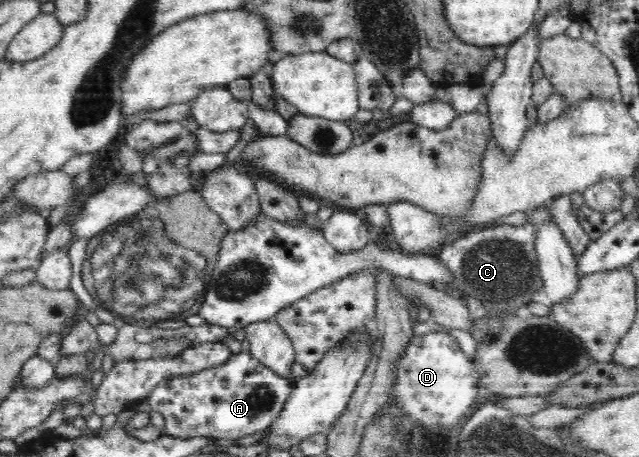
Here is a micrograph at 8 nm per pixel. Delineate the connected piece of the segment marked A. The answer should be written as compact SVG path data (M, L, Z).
M243 350L232 353L232 360L224 364L224 368L212 368L212 372L196 372L196 376L184 376L184 380L168 380L168 384L160 384L160 388L152 389L152 396L145 400L151 410L160 412L164 418L163 434L181 439L196 437L238 439L274 424L284 408L284 403L291 395L293 380L282 377L271 368L264 366L250 352Z

